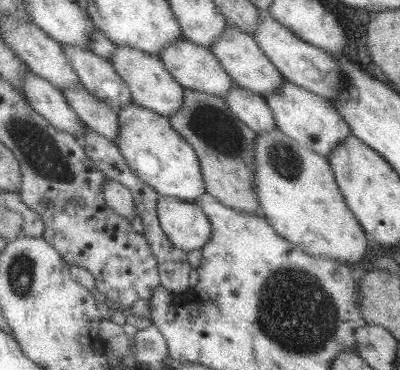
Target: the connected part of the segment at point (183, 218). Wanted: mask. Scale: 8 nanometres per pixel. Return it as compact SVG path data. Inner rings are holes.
M160 195L156 211L162 230L176 247L188 252L212 239L210 219L195 203Z

